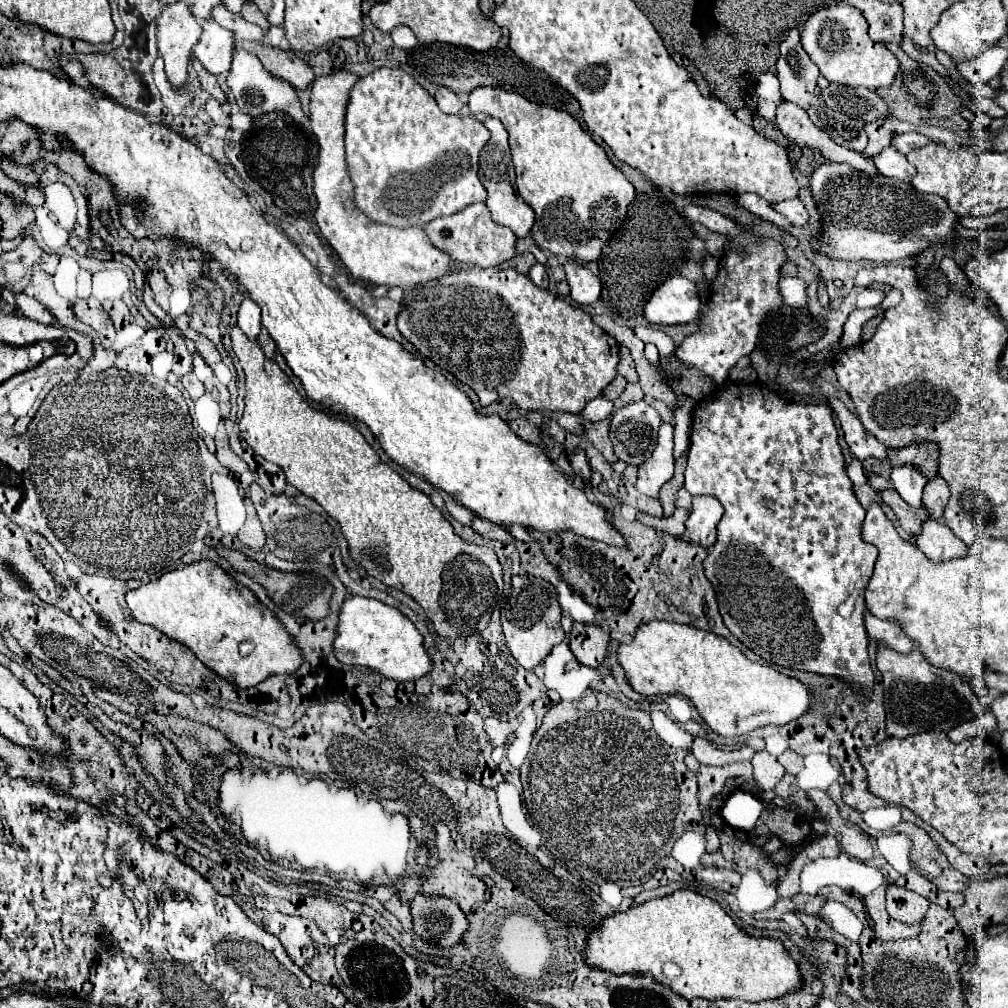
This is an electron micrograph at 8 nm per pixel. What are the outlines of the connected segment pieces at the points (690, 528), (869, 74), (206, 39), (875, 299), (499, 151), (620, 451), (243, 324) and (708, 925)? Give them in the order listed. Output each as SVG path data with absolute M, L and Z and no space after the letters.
M694 496L692 512L686 522L686 536L690 542L710 548L716 542L716 526L724 514L724 508L714 496Z
M838 2L836 6L814 12L804 24L800 38L802 48L818 64L820 74L828 82L878 90L892 86L896 74L900 72L900 62L896 56L884 44L876 44L868 38L868 22L864 20L864 14L846 2Z
M214 18L202 20L202 36L194 46L194 58L212 74L224 74L230 70L234 54L234 34L222 28Z
M866 288L858 294L858 306L878 306L882 300L886 298L884 290L874 290L874 288Z
M488 118L484 122L484 126L488 126L490 132L492 132L492 138L484 146L482 158L480 158L480 182L484 184L484 188L488 192L486 206L488 206L488 210L492 214L492 220L496 224L510 228L518 238L526 238L530 234L532 226L534 226L534 210L520 196L516 196L516 188L514 188L516 174L514 174L514 168L512 168L512 162L510 162L510 154L508 154L510 148L508 148L508 142L506 142L506 138L508 138L506 128L496 118Z
M638 400L620 406L610 422L610 440L620 460L638 466L654 452L660 416L648 402Z
M244 296L242 306L238 310L238 326L244 330L248 338L258 338L260 334L260 306L250 298Z
M676 890L666 898L644 902L636 908L628 908L626 912L620 912L602 920L602 924L588 934L584 960L588 962L588 966L596 966L616 974L650 972L656 980L670 986L676 994L688 1000L738 998L746 1002L764 1002L764 1000L782 998L786 994L794 994L804 984L800 974L800 964L790 956L790 952L780 940L754 938L742 932L718 902L714 902L712 898L700 896L698 892L692 892L692 890Z

